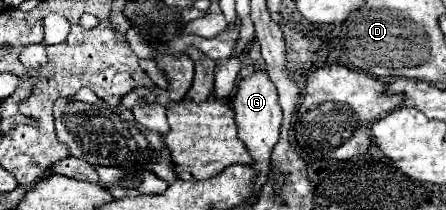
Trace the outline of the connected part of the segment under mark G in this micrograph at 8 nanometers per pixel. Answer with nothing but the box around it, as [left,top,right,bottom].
[234,71,282,189]

